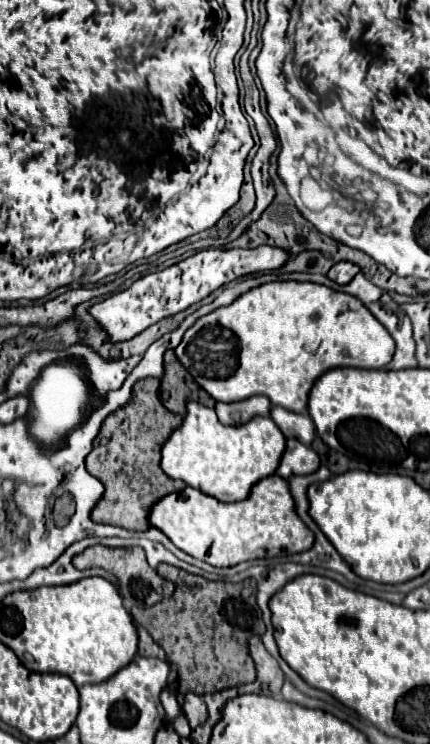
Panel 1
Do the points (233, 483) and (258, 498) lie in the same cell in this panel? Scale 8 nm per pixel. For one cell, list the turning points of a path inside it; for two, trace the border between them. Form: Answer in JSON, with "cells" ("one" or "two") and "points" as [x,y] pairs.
{"cells":"two","points":[[186,486],[198,489],[219,501],[234,503],[235,501],[246,499],[251,489],[261,479],[276,473]]}

